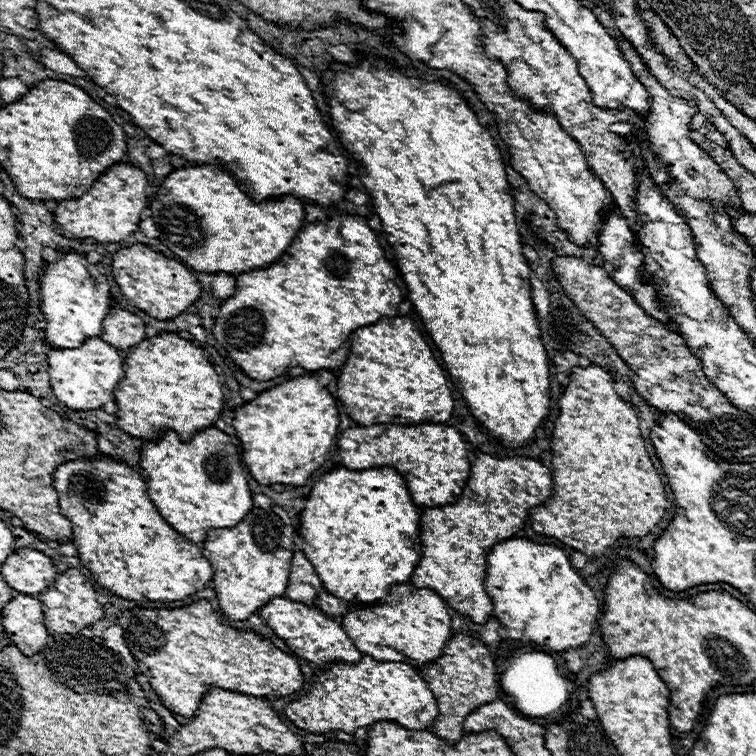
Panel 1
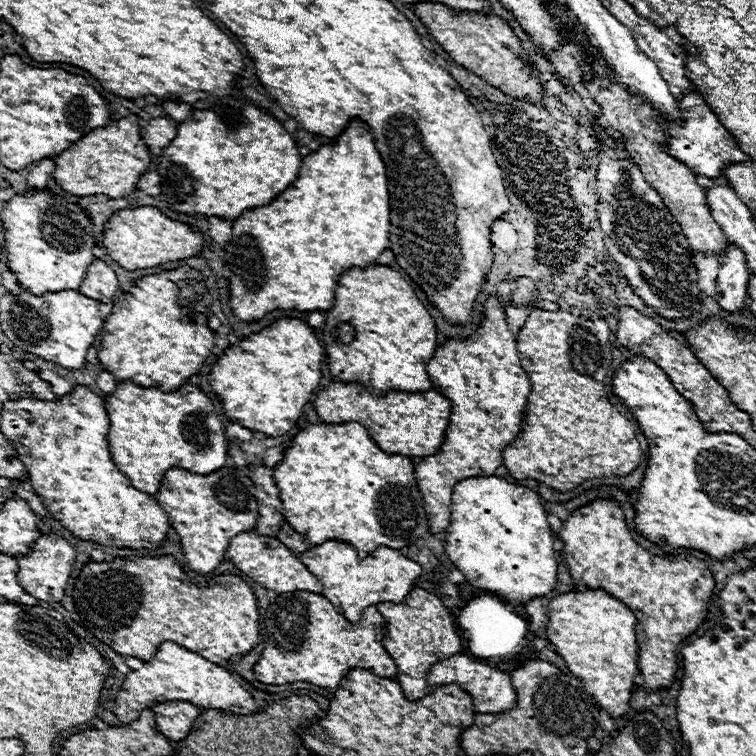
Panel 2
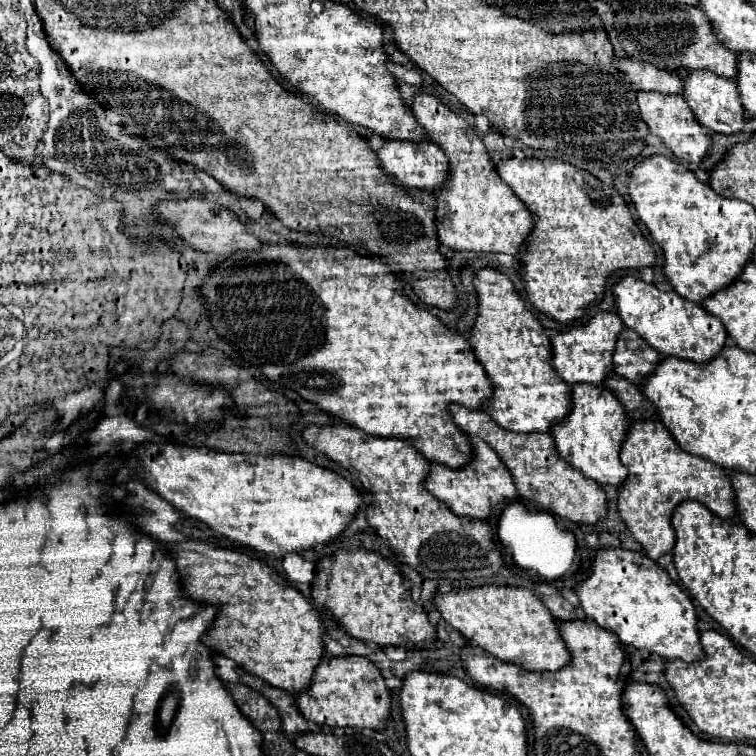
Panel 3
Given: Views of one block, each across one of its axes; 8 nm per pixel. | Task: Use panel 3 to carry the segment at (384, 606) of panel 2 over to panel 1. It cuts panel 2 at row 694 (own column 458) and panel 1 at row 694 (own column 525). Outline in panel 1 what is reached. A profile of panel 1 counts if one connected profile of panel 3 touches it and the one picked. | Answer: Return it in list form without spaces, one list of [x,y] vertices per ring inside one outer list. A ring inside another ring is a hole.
[[[454,634],[446,642],[442,656],[436,658],[430,666],[426,666],[426,664],[420,666],[418,672],[422,676],[428,676],[428,678],[424,678],[424,682],[430,686],[430,690],[438,702],[438,718],[434,720],[430,730],[450,744],[454,744],[462,738],[462,734],[464,734],[462,722],[468,716],[468,712],[472,712],[480,704],[486,704],[500,696],[500,684],[496,680],[494,662],[492,662],[488,648],[480,640],[466,636],[466,634]]]

